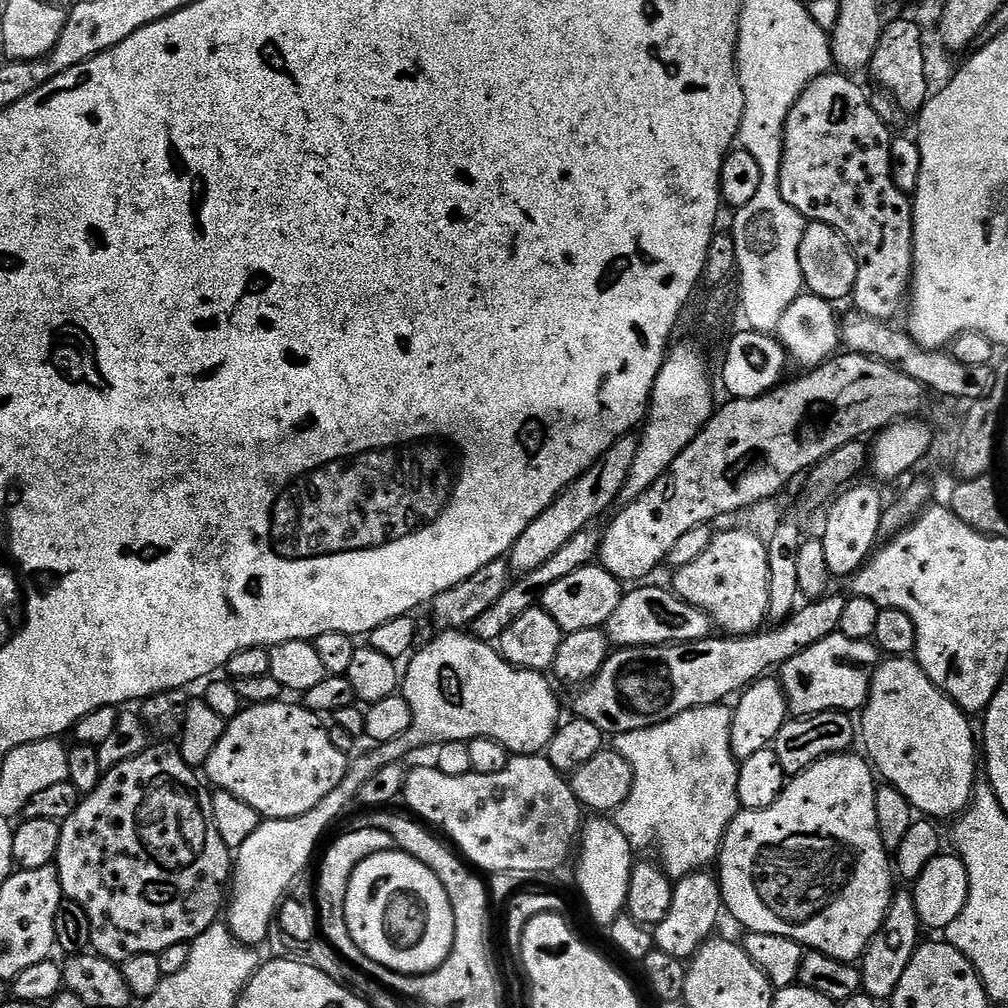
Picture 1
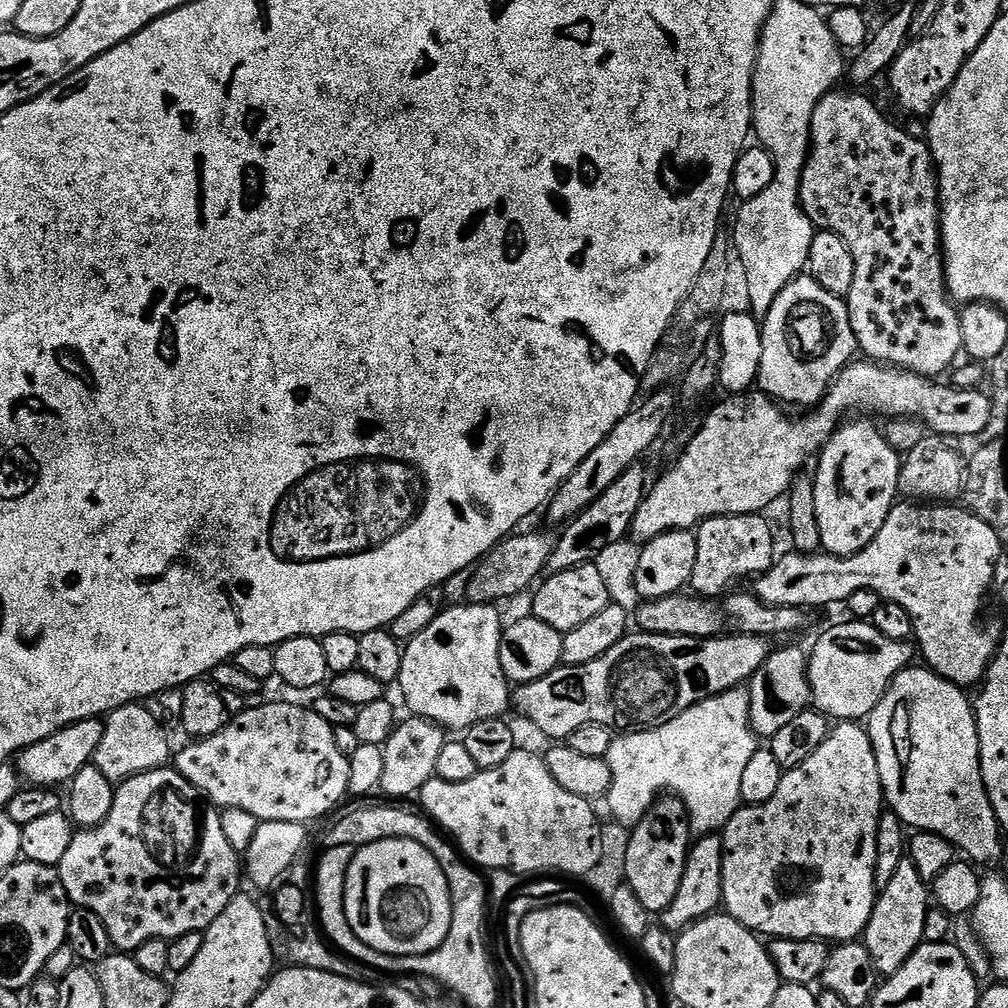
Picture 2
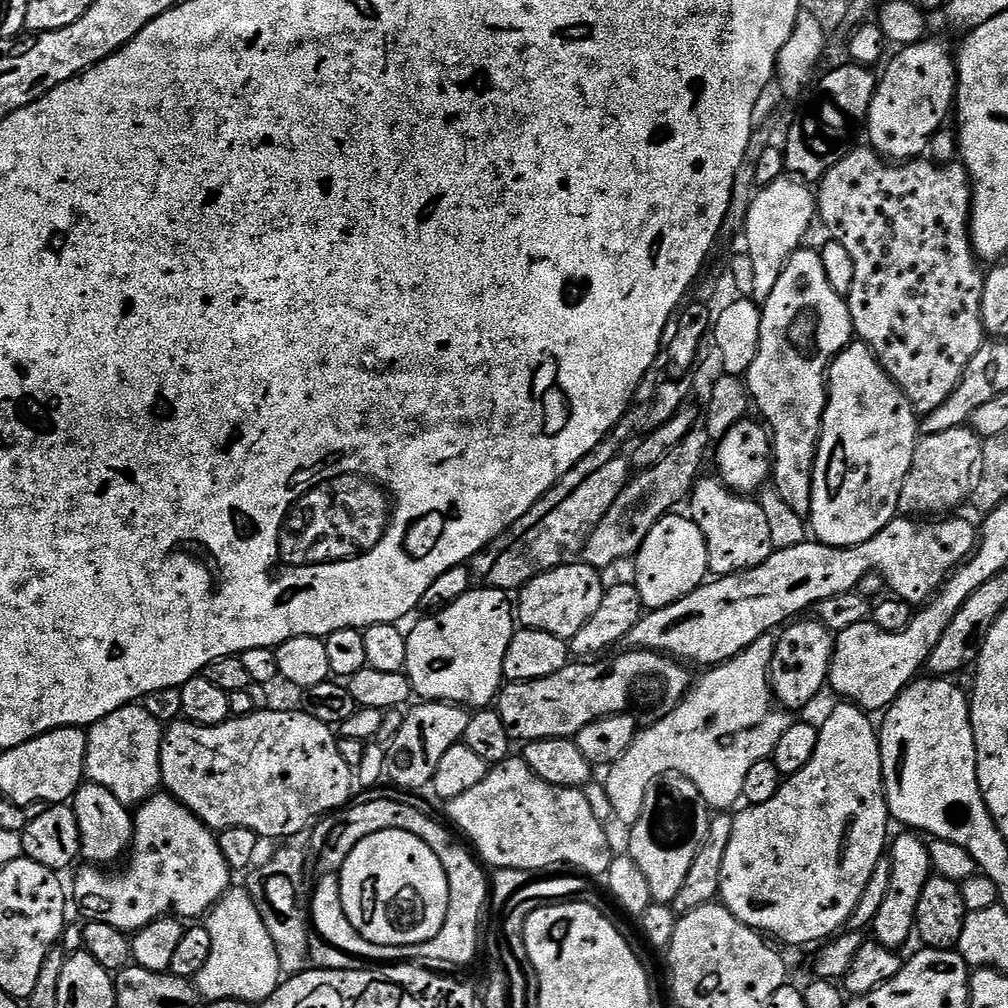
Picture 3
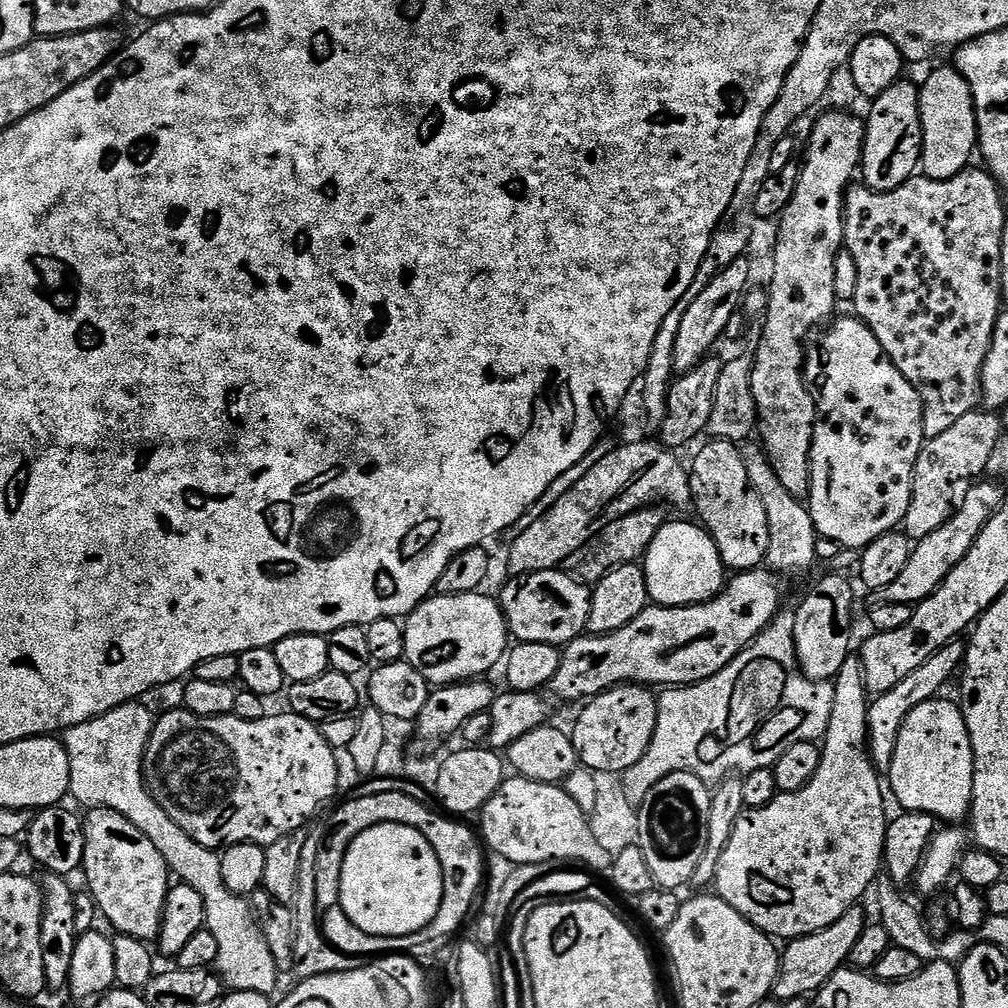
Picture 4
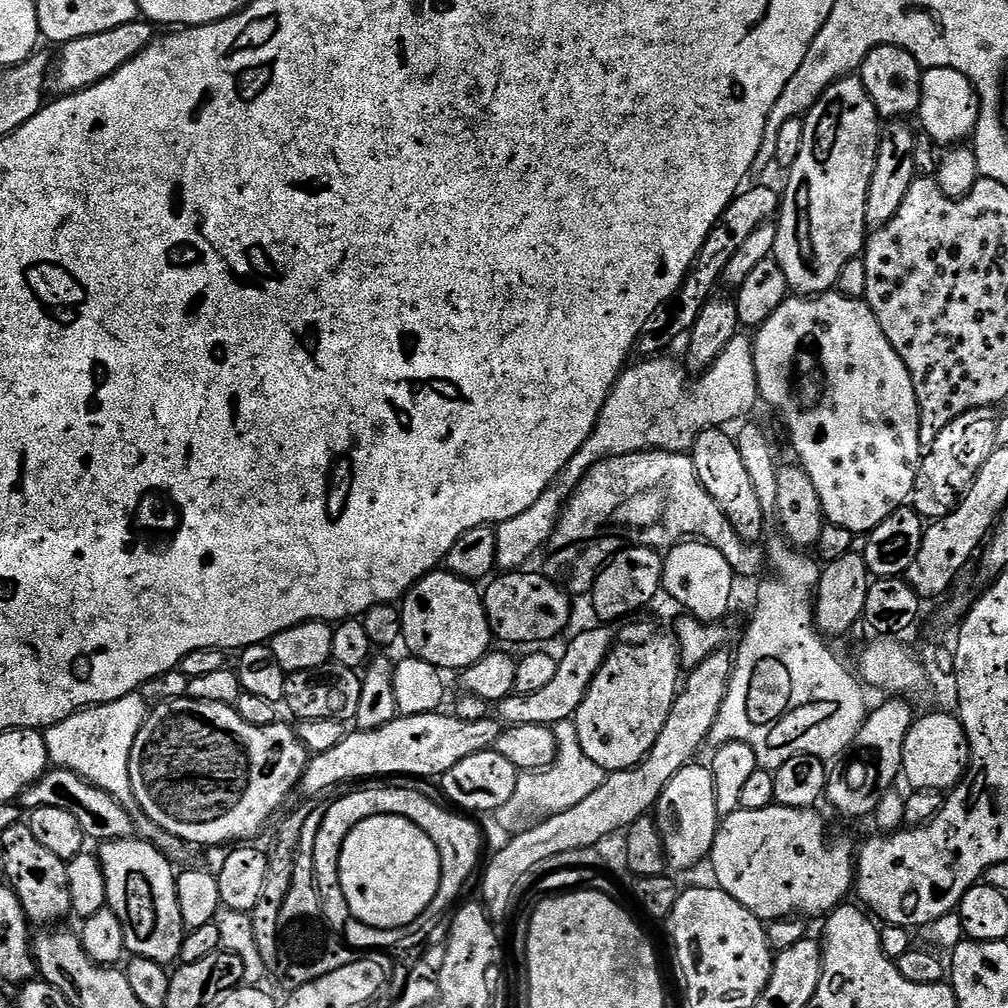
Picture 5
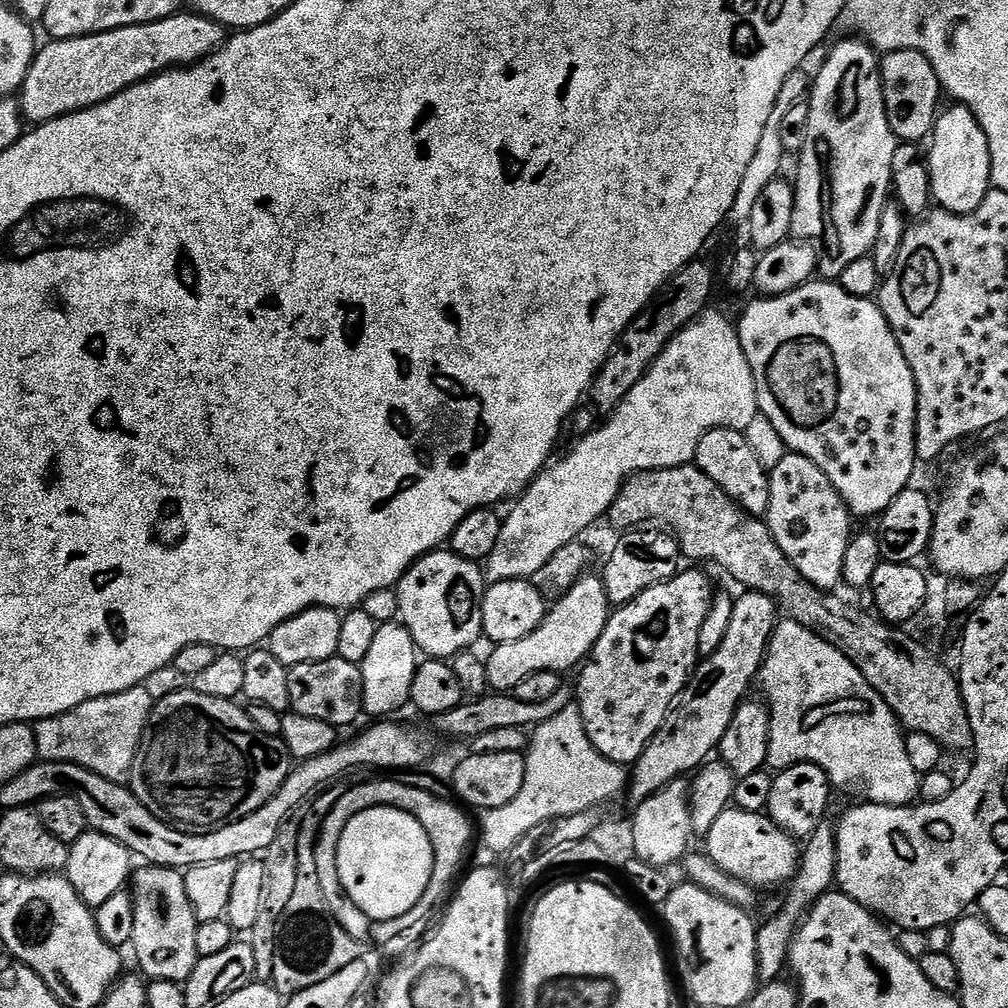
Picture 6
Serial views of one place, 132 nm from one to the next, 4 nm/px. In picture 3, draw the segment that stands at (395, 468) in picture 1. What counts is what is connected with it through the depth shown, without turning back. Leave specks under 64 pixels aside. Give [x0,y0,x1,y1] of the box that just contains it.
[276,472,400,572]

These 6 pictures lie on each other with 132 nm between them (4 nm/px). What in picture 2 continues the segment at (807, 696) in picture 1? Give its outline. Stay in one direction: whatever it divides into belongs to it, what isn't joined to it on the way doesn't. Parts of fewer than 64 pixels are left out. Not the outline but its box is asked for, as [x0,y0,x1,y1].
[808,619,914,722]

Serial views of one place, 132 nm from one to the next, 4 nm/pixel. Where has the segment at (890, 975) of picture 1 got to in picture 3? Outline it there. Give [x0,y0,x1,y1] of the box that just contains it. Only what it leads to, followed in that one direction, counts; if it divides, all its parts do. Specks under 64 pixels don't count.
[870,830,933,950]

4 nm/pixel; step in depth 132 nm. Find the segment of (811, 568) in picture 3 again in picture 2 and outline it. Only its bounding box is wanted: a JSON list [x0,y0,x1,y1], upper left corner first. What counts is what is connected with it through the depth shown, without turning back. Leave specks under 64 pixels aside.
[754,502,1002,690]

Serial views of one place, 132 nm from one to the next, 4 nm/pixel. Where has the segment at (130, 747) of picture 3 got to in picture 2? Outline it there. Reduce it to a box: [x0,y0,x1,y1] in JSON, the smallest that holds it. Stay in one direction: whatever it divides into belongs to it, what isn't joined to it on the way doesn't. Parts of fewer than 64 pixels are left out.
[94,702,170,782]

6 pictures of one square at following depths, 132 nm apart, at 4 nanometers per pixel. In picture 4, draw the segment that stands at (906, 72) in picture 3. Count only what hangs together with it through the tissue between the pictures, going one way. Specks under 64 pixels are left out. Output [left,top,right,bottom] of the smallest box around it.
[860,78,923,193]

